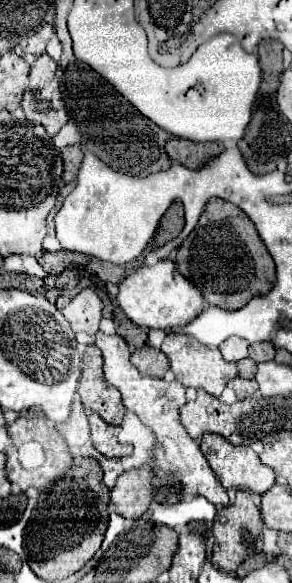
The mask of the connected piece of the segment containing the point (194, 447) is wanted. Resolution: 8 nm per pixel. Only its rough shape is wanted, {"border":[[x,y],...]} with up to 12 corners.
{"border":[[96,334],[106,382],[156,436],[154,502],[226,490],[180,424],[176,380],[142,376],[118,334]]}

